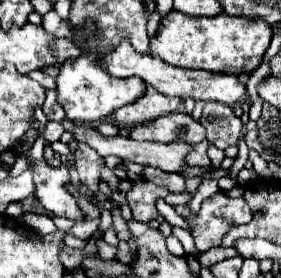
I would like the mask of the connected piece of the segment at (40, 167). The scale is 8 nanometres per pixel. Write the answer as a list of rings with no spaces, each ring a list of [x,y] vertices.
[[[29,158],[29,170],[35,174],[35,194],[39,202],[55,216],[65,216],[73,222],[83,220],[77,198],[65,188],[69,184],[69,164],[53,168],[45,160]]]

